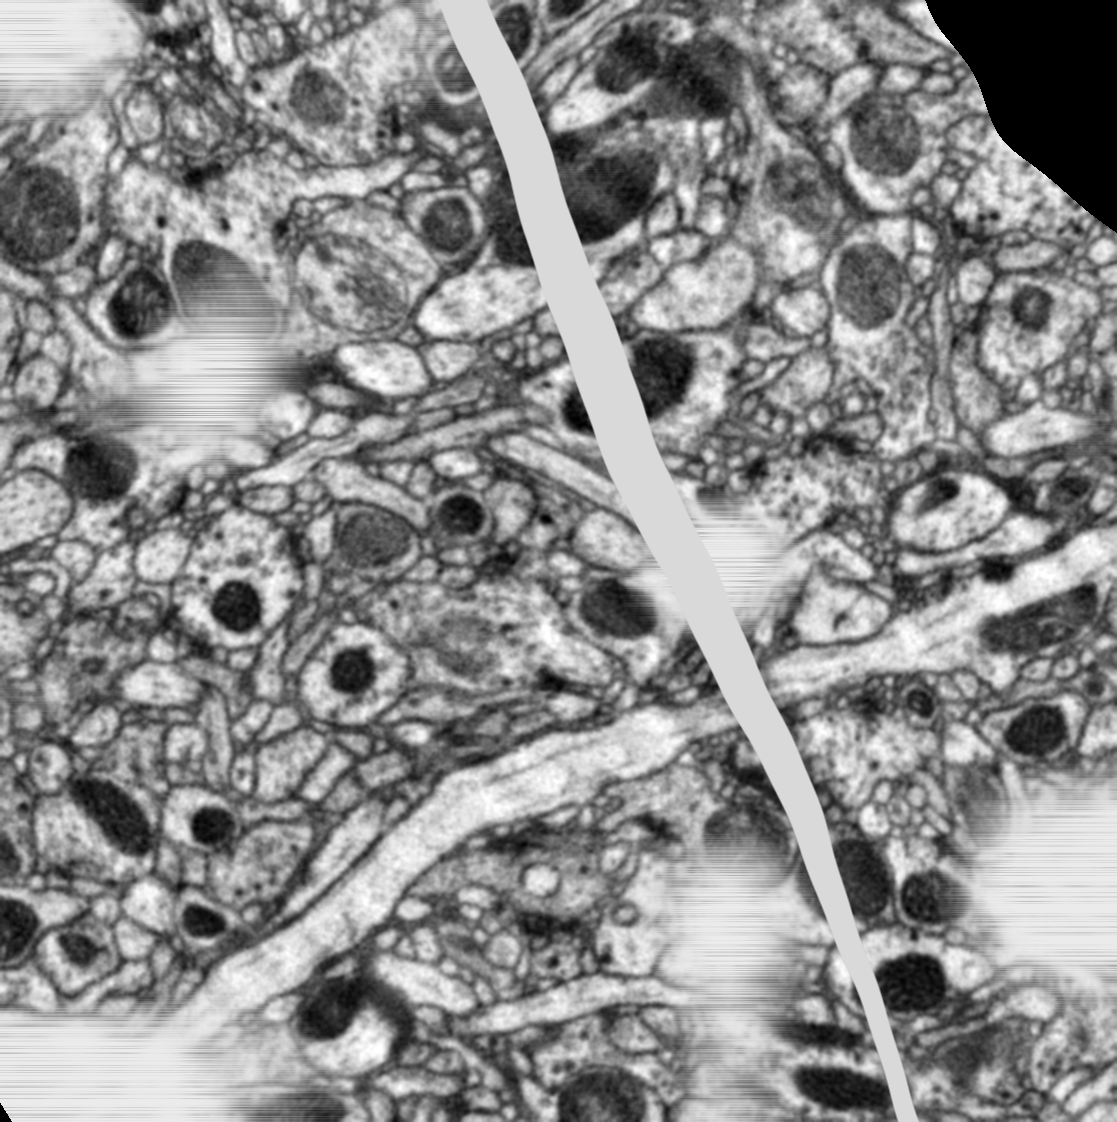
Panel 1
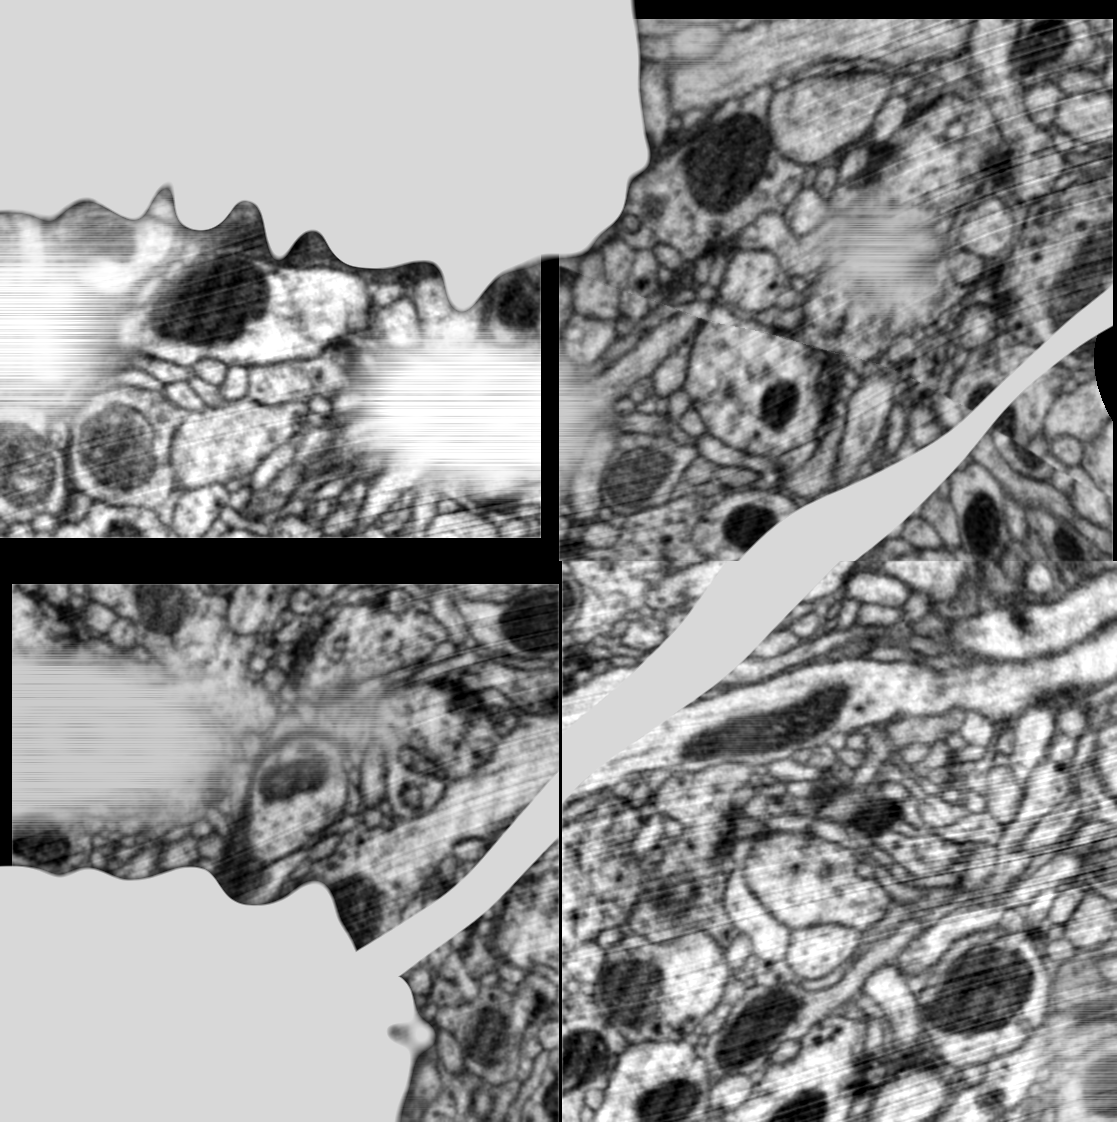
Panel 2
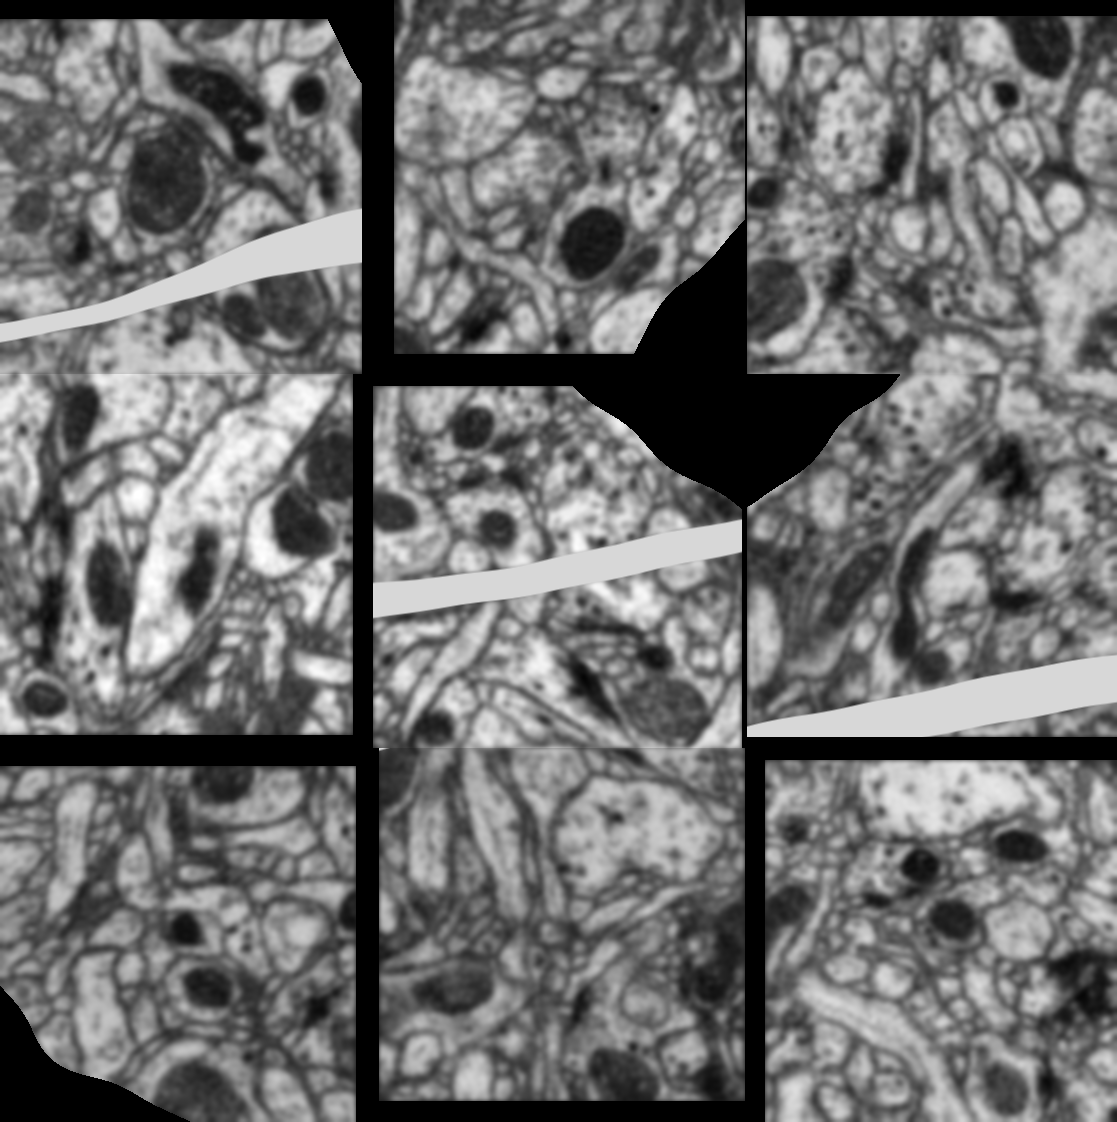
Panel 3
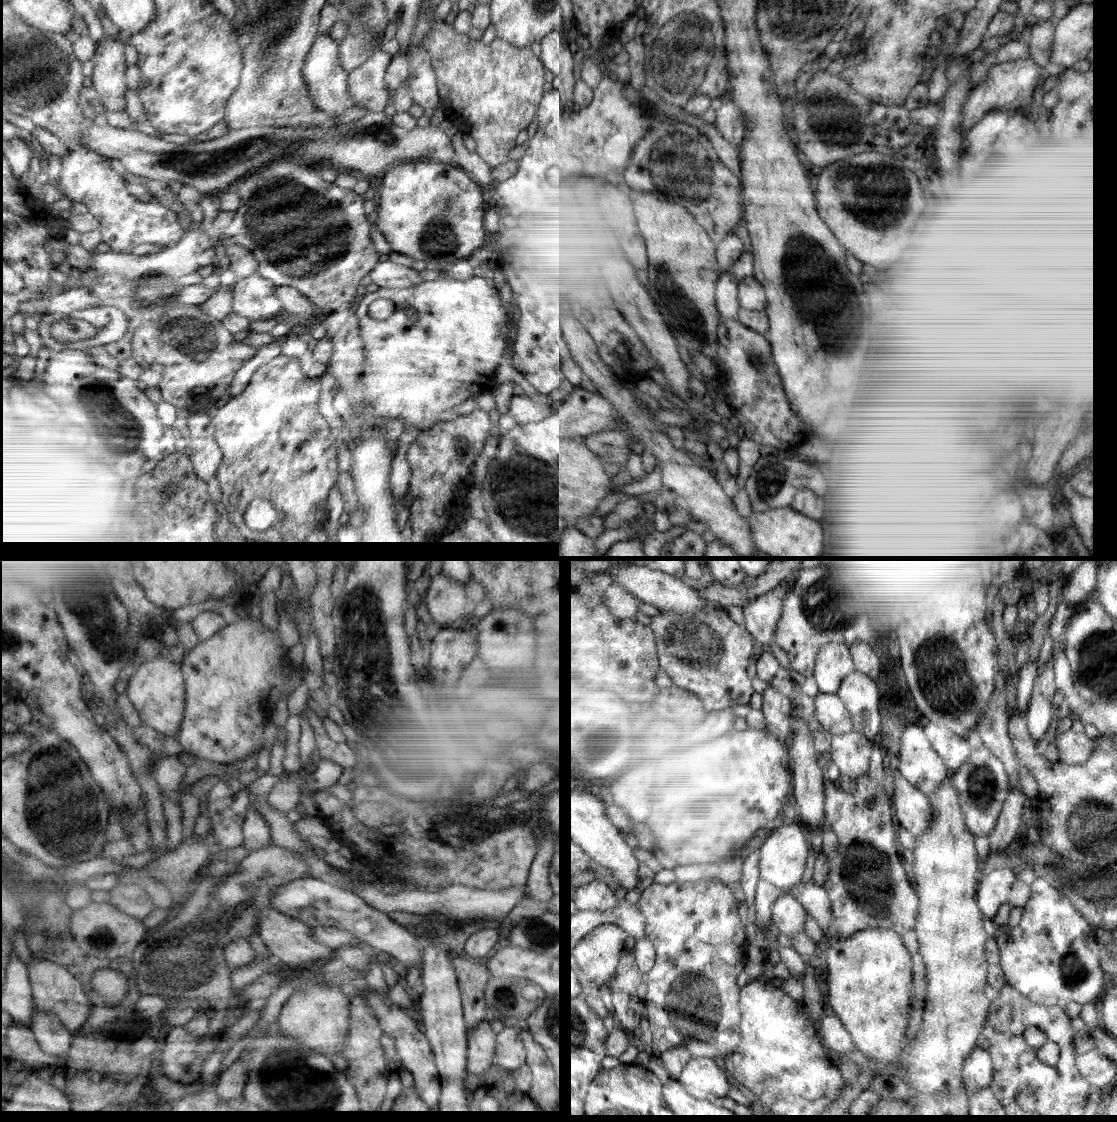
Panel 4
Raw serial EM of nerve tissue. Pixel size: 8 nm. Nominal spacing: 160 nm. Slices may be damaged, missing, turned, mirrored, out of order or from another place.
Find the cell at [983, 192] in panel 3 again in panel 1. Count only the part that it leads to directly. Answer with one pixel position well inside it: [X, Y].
[244, 454]

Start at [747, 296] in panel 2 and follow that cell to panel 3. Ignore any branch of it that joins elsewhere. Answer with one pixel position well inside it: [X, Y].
[907, 224]

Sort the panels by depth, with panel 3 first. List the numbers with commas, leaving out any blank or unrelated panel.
3, 4, 2, 1

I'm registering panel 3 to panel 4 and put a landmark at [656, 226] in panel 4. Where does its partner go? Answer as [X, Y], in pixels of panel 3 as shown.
[481, 745]

